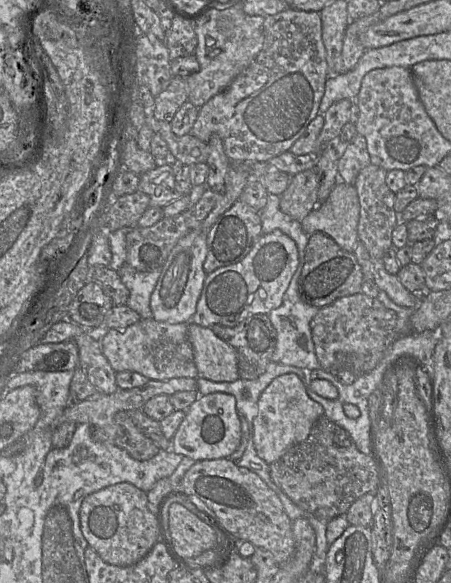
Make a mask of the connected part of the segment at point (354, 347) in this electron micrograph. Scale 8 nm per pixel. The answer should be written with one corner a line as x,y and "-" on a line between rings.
357,293
337,299
332,304
319,309
318,313
311,320
311,334
315,347
317,359
321,368
331,370
338,352
358,354
350,371
356,376
372,371
383,359
388,348
400,336
408,333
395,333
392,328
382,328
380,321
383,320
385,306
377,299
363,293

